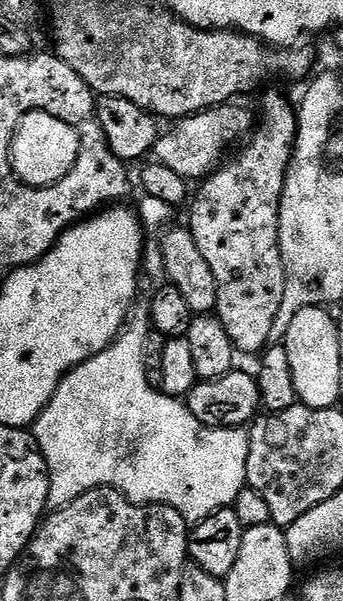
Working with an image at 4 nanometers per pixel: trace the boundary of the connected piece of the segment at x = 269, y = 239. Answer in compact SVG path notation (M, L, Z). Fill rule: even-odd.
M267 93L261 100L261 116L259 112L259 119L251 135L236 149L238 152L233 157L230 155L216 172L200 181L201 189L198 192L196 189L188 205L190 208L187 227L199 245L203 258L207 258L211 274L215 274L217 287L215 315L223 322L223 330L227 330L227 338L231 338L233 347L238 353L260 354L265 351L271 341L271 326L275 326L275 318L283 302L285 267L281 257L279 210L283 198L285 172L293 160L295 141L297 141L297 108L289 105L289 100L283 93Z

